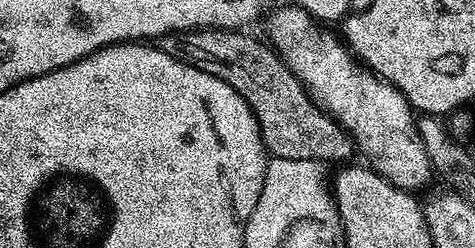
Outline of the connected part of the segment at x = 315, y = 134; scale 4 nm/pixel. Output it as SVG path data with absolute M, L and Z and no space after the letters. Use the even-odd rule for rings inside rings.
M201 27L183 33L182 39L173 39L176 41L170 48L173 53L183 53L196 67L222 78L222 82L234 86L234 90L246 98L260 127L265 149L272 156L325 162L351 161L348 159L352 152L354 156L354 145L347 130L308 95L308 89L288 69L275 48L248 34L244 30Z

